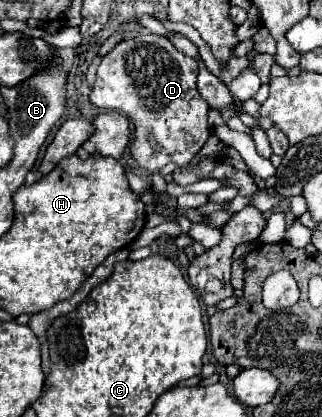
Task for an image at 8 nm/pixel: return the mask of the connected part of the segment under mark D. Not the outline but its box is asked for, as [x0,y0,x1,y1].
[90,30,258,194]

